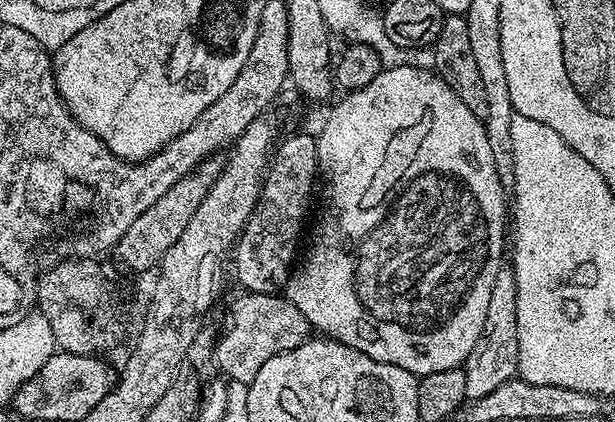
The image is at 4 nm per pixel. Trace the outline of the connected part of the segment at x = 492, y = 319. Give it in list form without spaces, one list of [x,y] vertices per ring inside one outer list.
[[[502,263],[499,274],[495,274],[495,290],[491,290],[491,303],[487,306],[487,322],[483,322],[483,334],[475,342],[475,350],[464,362],[467,374],[467,394],[470,400],[491,394],[503,382],[518,375],[519,326],[517,325],[517,291],[512,263]]]

